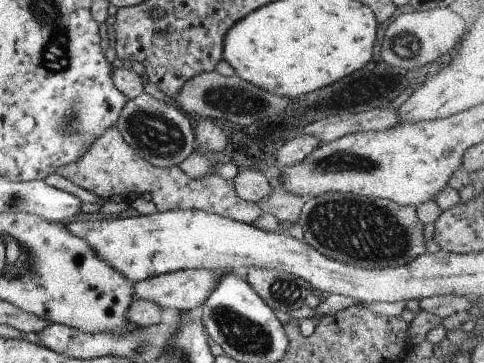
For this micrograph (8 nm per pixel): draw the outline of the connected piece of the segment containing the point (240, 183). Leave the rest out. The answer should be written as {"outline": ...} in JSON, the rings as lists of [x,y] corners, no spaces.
{"outline":[[[240,168],[236,176],[230,180],[233,185],[233,194],[238,196],[238,199],[250,203],[260,201],[270,193],[268,180],[260,171],[254,169]]]}

